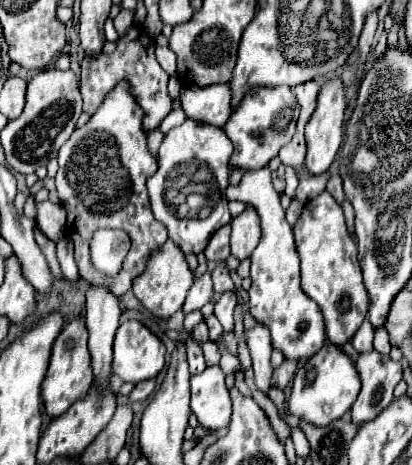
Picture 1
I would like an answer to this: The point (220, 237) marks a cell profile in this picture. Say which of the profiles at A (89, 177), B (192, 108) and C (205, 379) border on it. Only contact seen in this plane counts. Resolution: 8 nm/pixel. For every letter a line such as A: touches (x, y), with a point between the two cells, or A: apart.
A: apart
B: apart
C: apart

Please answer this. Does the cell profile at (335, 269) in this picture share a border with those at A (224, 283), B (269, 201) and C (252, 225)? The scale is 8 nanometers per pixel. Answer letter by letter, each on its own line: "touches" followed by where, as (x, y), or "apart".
A: apart
B: touches (301, 286)
C: apart

